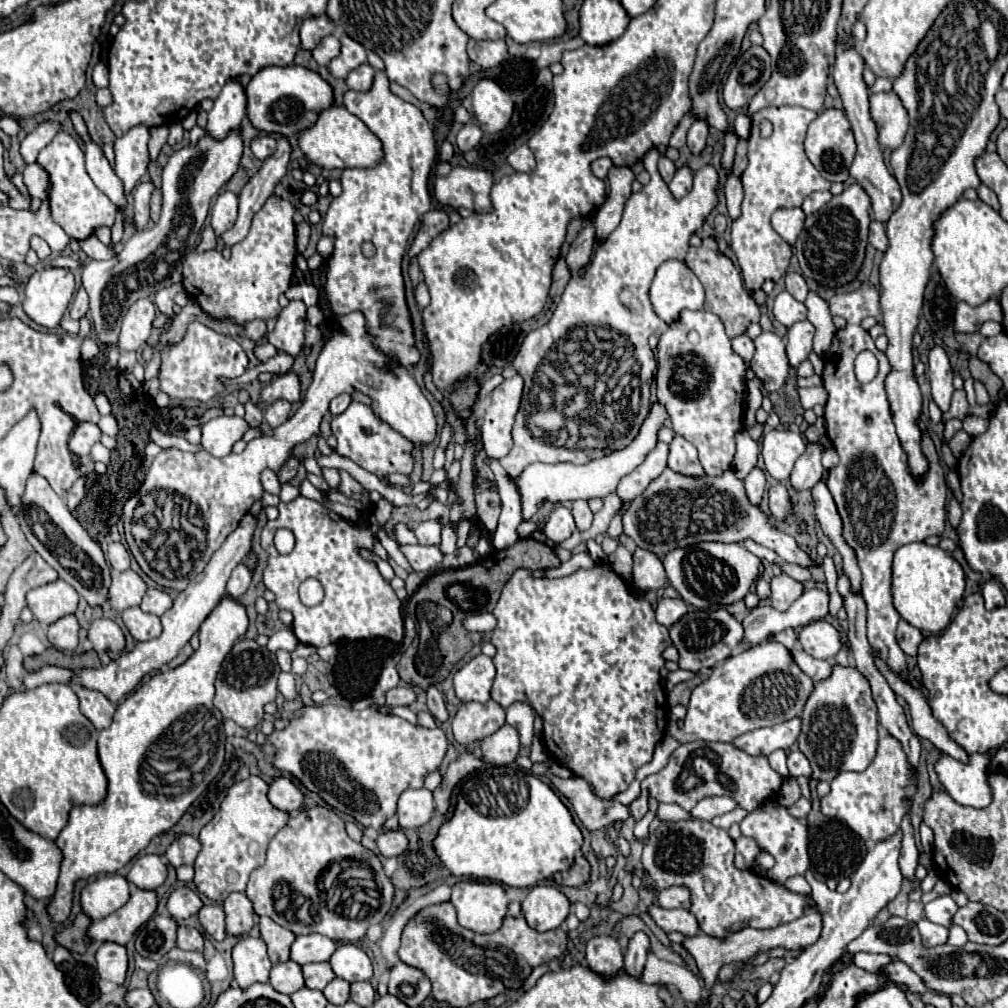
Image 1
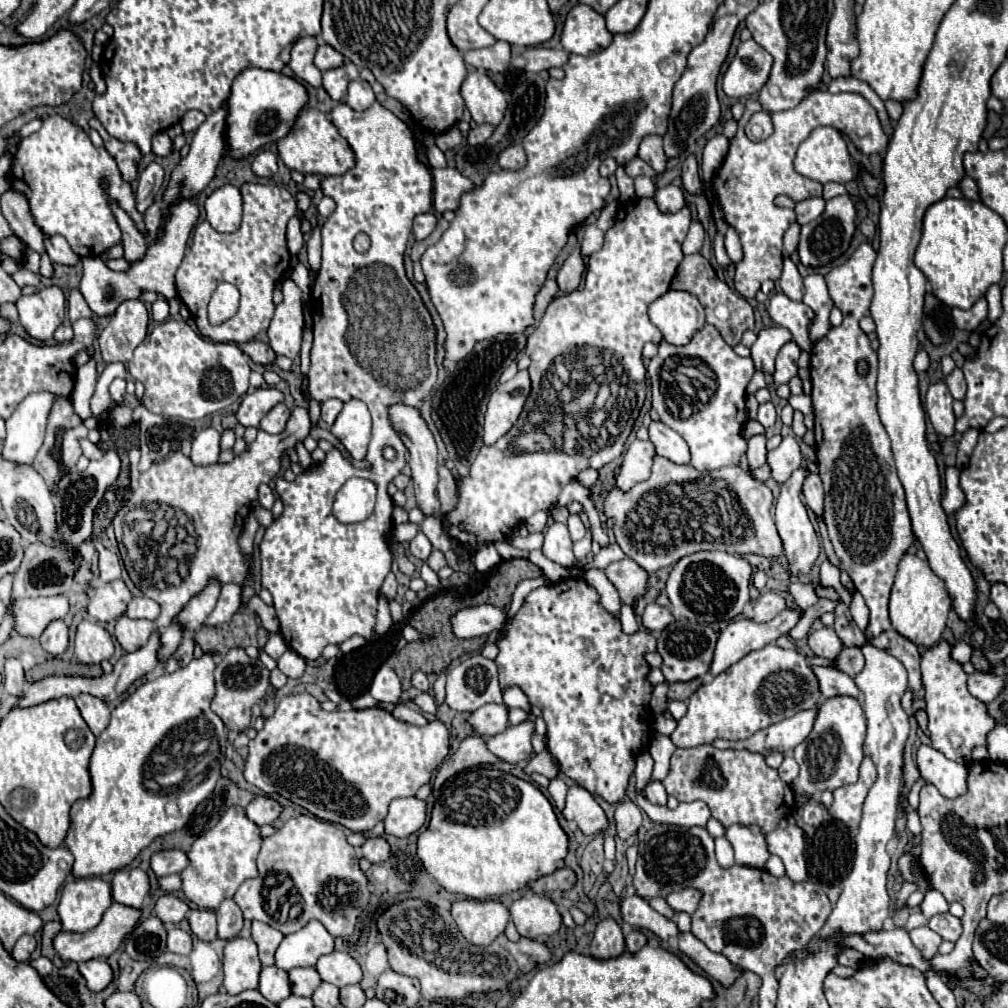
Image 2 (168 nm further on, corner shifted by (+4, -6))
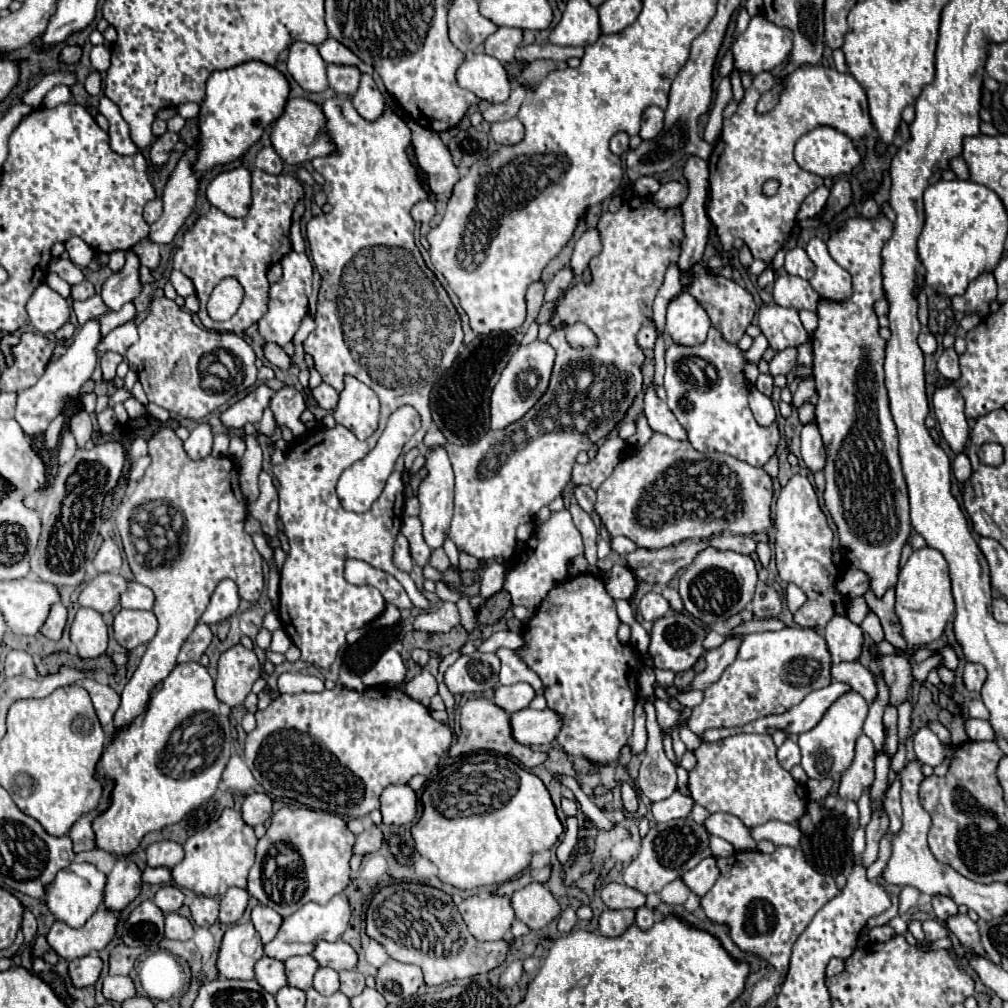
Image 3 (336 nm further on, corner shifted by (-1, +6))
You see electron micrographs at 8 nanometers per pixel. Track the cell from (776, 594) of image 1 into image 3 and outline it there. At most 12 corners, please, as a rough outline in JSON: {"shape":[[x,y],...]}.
{"shape":[[757,583],[755,619],[781,613],[781,597],[767,583]]}

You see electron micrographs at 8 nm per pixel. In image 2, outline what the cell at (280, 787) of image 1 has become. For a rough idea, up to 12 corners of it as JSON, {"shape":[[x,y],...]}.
{"shape":[[254,797],[246,815],[256,823],[274,823],[282,805],[272,797]]}

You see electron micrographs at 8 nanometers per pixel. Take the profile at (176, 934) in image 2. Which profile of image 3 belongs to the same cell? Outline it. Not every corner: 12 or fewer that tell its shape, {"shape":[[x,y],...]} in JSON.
{"shape":[[165,915],[165,937],[187,941],[193,937],[189,919]]}

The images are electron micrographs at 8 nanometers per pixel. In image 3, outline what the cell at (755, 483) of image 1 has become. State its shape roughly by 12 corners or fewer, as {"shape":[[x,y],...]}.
{"shape":[[749,389],[749,407],[759,425],[775,421],[775,407],[759,389]]}

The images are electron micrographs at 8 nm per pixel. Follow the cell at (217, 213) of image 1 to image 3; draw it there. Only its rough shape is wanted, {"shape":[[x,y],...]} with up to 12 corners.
{"shape":[[237,167],[207,187],[213,207],[243,217],[251,205],[251,173]]}

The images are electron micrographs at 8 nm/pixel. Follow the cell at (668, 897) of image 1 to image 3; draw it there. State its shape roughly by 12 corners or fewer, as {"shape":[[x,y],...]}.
{"shape":[[703,859],[683,875],[695,895],[703,895],[719,877],[717,859]]}

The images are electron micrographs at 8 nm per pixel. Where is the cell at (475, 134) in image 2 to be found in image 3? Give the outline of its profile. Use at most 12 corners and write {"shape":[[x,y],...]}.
{"shape":[[523,83],[511,91],[507,101],[483,111],[487,123],[513,119],[525,101]]}

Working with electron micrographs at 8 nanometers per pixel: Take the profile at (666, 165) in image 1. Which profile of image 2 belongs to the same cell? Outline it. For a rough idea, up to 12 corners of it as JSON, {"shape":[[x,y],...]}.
{"shape":[[662,137],[642,139],[638,157],[660,175],[666,171]]}

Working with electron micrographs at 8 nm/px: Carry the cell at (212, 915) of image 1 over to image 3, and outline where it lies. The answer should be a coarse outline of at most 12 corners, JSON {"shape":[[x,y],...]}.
{"shape":[[197,895],[189,905],[199,927],[217,921],[219,903],[213,897]]}

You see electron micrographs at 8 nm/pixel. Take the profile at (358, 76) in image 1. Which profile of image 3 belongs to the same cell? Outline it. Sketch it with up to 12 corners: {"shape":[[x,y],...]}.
{"shape":[[371,75],[351,97],[357,113],[367,121],[379,119],[385,99]]}

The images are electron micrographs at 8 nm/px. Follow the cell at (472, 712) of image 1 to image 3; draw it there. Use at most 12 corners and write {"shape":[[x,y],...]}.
{"shape":[[529,683],[495,689],[495,703],[507,713],[529,707],[535,689]]}

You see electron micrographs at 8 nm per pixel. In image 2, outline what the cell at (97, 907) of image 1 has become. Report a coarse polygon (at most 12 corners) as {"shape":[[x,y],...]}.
{"shape":[[72,879],[58,905],[62,929],[90,931],[112,899],[108,881]]}

